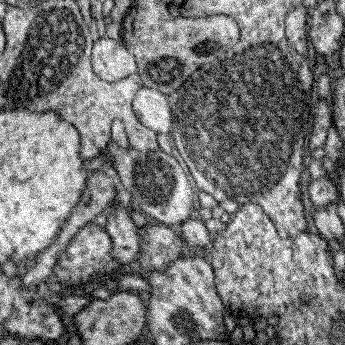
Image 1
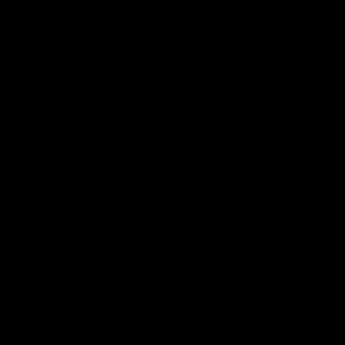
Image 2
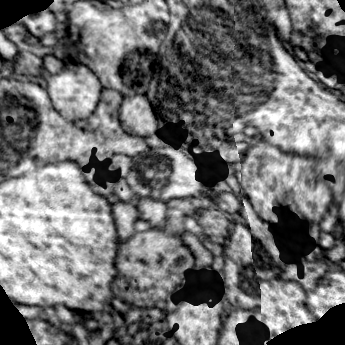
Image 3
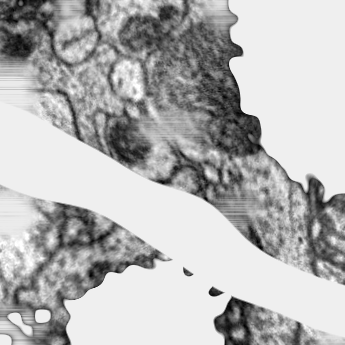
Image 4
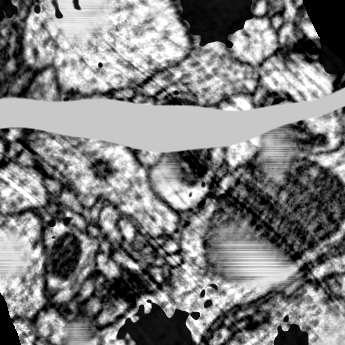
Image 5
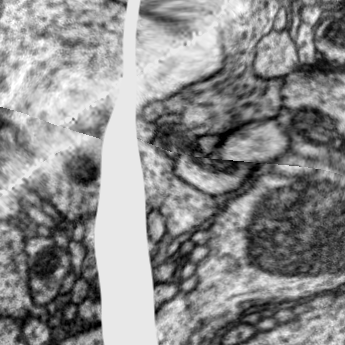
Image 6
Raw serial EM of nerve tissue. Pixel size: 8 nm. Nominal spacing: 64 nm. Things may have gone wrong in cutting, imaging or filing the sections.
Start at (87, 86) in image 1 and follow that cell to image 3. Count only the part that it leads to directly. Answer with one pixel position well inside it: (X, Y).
(14, 130)

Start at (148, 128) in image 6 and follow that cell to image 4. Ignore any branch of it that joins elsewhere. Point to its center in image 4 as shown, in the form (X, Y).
(101, 223)

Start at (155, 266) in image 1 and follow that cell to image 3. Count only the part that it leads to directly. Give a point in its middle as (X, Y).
(216, 223)

